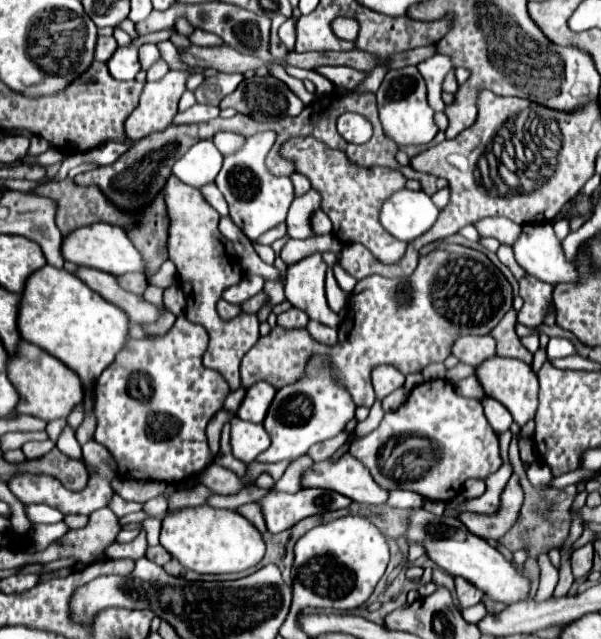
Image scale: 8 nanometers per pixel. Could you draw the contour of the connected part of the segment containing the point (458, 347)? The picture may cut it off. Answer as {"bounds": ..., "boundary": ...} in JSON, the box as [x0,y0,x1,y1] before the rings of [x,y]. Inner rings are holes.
{"bounds":[444,335,495,369],"boundary":[[[465,335],[465,337],[455,339],[451,353],[457,358],[451,355],[445,360],[444,365],[447,369],[453,368],[459,361],[475,367],[481,361],[495,355],[495,343],[493,343],[493,337],[487,337],[487,335],[483,335],[483,337]]]}

